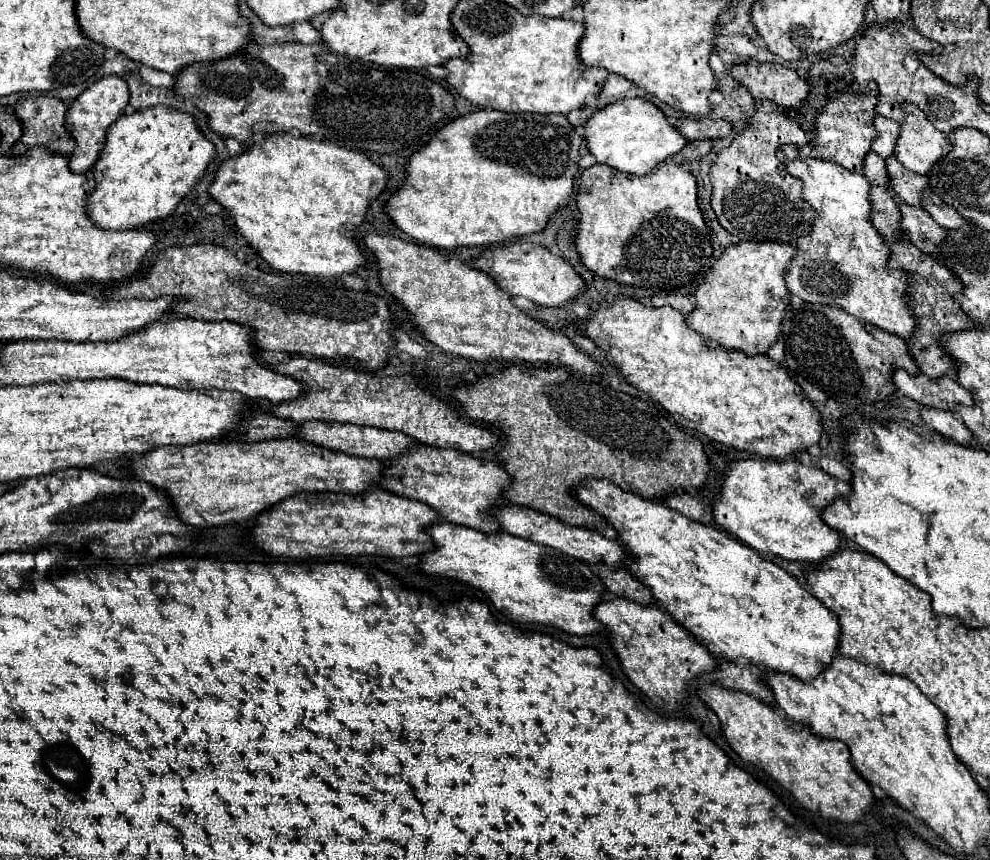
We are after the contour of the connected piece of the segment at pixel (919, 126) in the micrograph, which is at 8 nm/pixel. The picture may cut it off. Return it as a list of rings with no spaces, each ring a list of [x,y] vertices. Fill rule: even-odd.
[[[902,103],[900,109],[904,113],[904,123],[900,123],[894,155],[908,171],[926,175],[932,163],[942,159],[944,151],[948,151],[948,139],[928,123],[926,115],[914,103]]]

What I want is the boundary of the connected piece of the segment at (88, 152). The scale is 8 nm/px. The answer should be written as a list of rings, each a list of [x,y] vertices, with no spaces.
[[[110,75],[110,77],[104,77],[104,79],[96,81],[92,87],[82,91],[72,101],[72,105],[68,107],[68,113],[66,113],[66,131],[76,141],[76,147],[74,147],[74,151],[68,159],[70,171],[86,173],[86,171],[92,169],[92,165],[96,163],[96,159],[98,159],[98,155],[104,147],[104,137],[106,137],[108,127],[114,123],[116,117],[124,115],[128,99],[130,99],[130,91],[128,91],[126,81],[116,77],[116,75]]]

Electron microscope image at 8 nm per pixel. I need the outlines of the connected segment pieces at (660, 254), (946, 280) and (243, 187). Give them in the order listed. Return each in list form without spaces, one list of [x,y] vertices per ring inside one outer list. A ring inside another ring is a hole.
[[[660,163],[650,175],[642,177],[620,175],[610,167],[592,165],[580,173],[576,207],[580,219],[574,233],[574,249],[578,251],[582,265],[600,277],[668,295],[692,295],[696,283],[700,283],[700,275],[704,275],[712,263],[710,231],[696,201],[696,179],[686,165]]]
[[[900,235],[898,241],[890,241],[886,237],[884,237],[884,241],[890,247],[888,269],[902,269],[910,277],[910,285],[906,289],[906,299],[908,299],[910,309],[916,315],[916,329],[914,329],[912,337],[906,339],[910,355],[914,357],[918,369],[930,379],[940,379],[942,375],[954,373],[956,365],[952,363],[952,359],[944,357],[944,351],[940,351],[938,341],[946,333],[974,327],[972,319],[960,309],[960,303],[952,297],[952,293],[960,291],[960,283],[956,283],[956,279],[952,279],[952,271],[948,271],[944,265],[940,265],[934,257],[922,253],[908,239],[904,239],[904,235]]]
[[[280,133],[280,135],[268,135],[264,137],[264,141],[260,143],[252,143],[244,149],[244,153],[240,155],[234,155],[234,157],[228,157],[226,161],[220,163],[216,175],[214,175],[214,181],[212,185],[208,187],[208,193],[210,197],[222,205],[224,213],[228,215],[228,219],[234,221],[234,229],[240,237],[246,239],[246,243],[268,263],[272,265],[274,269],[278,271],[284,271],[284,273],[306,273],[306,275],[312,275],[312,277],[324,277],[324,279],[336,279],[340,277],[342,273],[356,273],[360,267],[366,265],[366,259],[364,259],[364,251],[356,245],[354,241],[354,231],[356,227],[362,225],[362,221],[366,219],[364,213],[368,209],[368,203],[372,199],[376,199],[384,187],[386,187],[386,181],[388,181],[388,173],[382,171],[378,165],[374,165],[366,155],[362,153],[356,153],[356,151],[350,151],[346,147],[340,147],[340,145],[334,145],[330,141],[314,141],[314,139],[308,139],[308,137],[292,137],[290,133]]]

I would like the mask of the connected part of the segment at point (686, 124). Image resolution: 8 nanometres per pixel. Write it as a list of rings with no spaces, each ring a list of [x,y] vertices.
[[[682,117],[674,123],[674,127],[680,131],[680,135],[686,141],[692,139],[718,139],[718,137],[726,137],[732,131],[732,125],[724,119],[708,119],[708,117]]]

